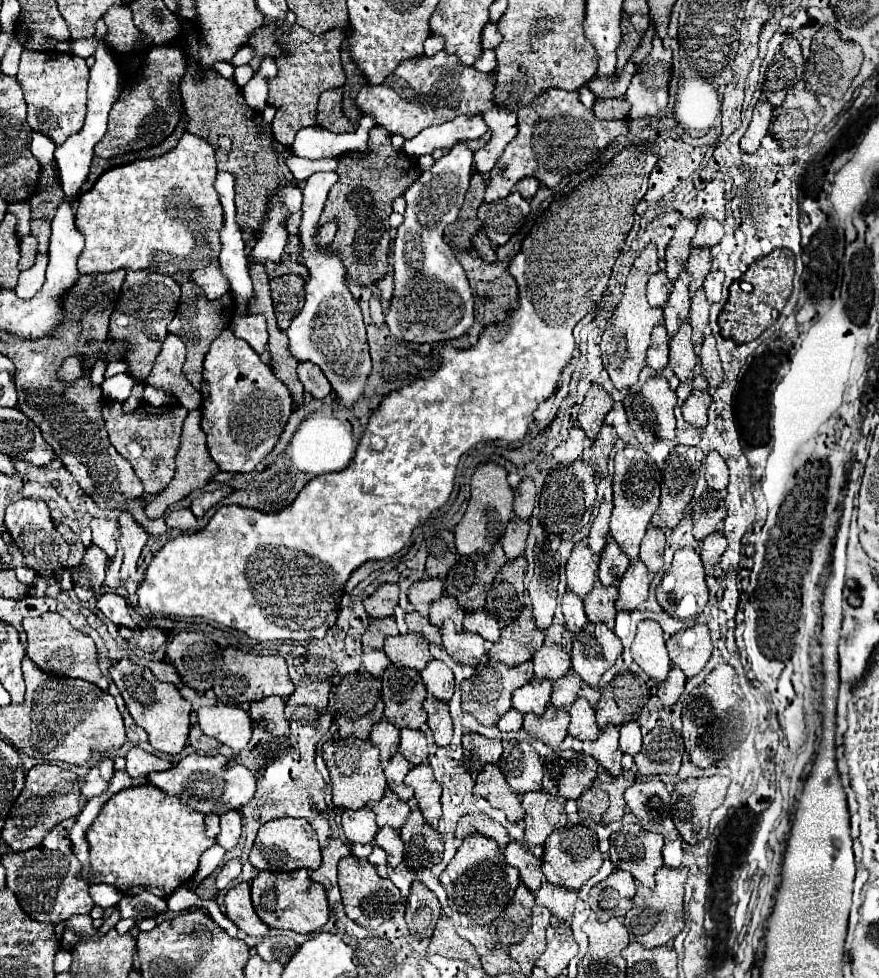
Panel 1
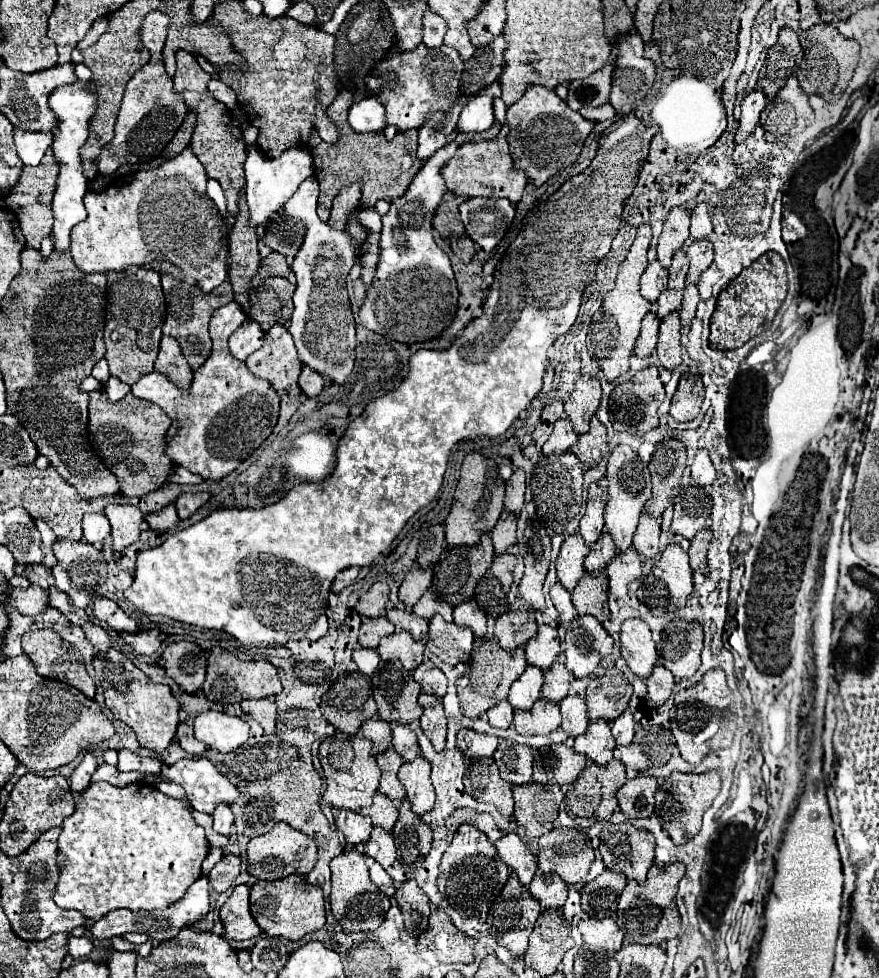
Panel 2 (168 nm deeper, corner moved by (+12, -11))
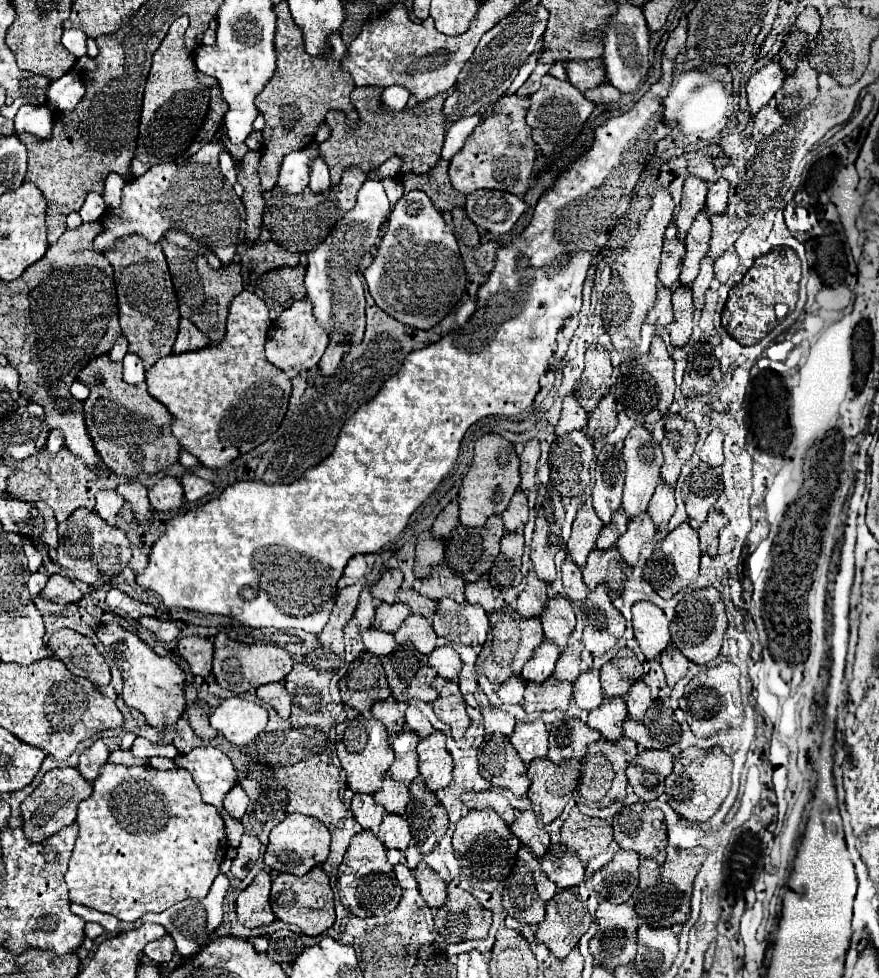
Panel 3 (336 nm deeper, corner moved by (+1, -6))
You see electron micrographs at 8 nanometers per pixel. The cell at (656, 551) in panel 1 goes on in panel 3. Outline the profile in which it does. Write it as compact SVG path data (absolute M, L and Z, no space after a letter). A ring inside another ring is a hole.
M658 484L656 486L656 492L650 500L650 506L648 506L648 514L652 516L652 522L656 524L658 530L666 528L672 514L674 514L674 488L666 486L666 484Z

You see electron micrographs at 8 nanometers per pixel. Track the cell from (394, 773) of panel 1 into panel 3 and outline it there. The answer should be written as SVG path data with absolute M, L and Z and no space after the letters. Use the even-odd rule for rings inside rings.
M404 730L390 738L390 748L396 754L396 760L390 766L394 780L410 784L418 776L418 754L416 754L418 742L420 738L410 730Z

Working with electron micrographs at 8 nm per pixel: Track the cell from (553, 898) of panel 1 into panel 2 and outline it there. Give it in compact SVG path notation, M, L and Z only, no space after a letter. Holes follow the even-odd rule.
M537 873L533 881L529 883L531 895L537 897L545 907L551 907L551 909L559 909L565 903L567 889L569 885L557 873L551 873L547 877Z

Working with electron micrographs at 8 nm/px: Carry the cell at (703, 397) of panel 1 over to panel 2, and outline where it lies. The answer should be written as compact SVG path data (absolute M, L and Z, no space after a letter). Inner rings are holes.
M695 367L687 369L677 385L677 391L671 399L671 417L677 421L691 421L697 417L701 403L703 403L705 387L701 381L701 375L697 373Z

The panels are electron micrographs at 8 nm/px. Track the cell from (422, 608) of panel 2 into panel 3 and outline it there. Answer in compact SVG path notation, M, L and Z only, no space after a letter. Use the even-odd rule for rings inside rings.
M440 564L432 570L430 578L422 582L420 594L428 596L430 600L442 600L444 596L448 596L456 600L458 604L462 604L464 602L464 582L456 578L446 564Z

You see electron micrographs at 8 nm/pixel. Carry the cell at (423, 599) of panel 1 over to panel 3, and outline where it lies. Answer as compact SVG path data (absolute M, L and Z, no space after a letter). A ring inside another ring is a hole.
M422 532L418 536L416 544L416 564L414 564L414 576L424 580L430 576L432 568L442 562L444 556L444 544L440 538L434 538L432 532Z

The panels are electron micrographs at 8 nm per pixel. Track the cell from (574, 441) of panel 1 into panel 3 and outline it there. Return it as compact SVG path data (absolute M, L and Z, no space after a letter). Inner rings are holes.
M566 396L564 398L564 408L562 408L562 414L560 414L560 422L556 426L556 436L564 436L564 434L574 432L574 430L584 430L586 418L588 418L588 414L576 402L576 398Z

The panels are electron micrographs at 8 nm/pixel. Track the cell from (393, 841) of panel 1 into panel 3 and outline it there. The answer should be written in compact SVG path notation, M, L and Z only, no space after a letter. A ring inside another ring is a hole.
M386 814L384 816L384 820L380 824L380 830L378 830L378 838L382 840L386 850L390 850L390 848L406 850L408 842L412 840L408 822L398 814Z

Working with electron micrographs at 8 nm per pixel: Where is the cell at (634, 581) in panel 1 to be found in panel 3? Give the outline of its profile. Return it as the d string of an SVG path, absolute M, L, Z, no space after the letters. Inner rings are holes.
M644 512L640 516L636 516L636 520L632 518L628 522L628 530L620 536L620 540L616 542L616 548L622 556L622 560L628 566L636 566L640 560L640 550L646 542L652 540L652 536L656 534L656 528L650 520L650 516Z

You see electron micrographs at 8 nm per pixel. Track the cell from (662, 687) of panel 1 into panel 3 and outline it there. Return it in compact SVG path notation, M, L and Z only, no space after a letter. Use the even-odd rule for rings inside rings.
M668 646L668 648L664 650L664 654L660 654L660 664L662 664L662 670L664 670L664 674L666 674L668 686L674 688L674 684L676 684L680 678L686 676L690 662L686 660L686 656L684 656L678 648Z

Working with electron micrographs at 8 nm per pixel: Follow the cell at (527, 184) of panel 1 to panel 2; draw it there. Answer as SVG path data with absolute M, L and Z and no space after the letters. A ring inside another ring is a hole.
M505 123L495 139L479 139L479 141L465 141L459 145L457 153L447 161L447 165L441 169L441 175L445 179L445 187L455 195L467 195L467 197L505 197L513 203L521 199L521 193L527 185L527 175L521 169L515 169L513 157L509 153L507 143L509 125Z

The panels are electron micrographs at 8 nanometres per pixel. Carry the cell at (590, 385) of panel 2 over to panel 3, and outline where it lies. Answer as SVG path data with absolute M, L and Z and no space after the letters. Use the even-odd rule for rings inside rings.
M594 346L588 348L586 350L586 368L574 390L576 400L588 414L594 412L596 404L608 394L608 388L612 384L610 376L612 376L610 354L602 348L594 348Z

